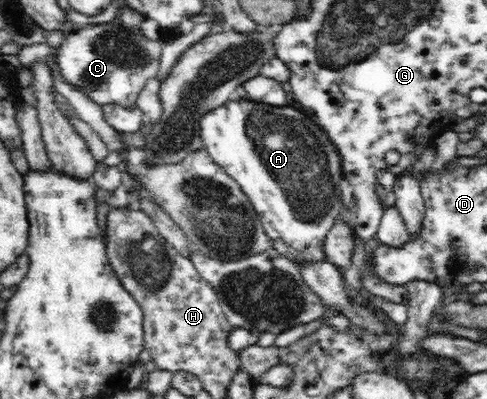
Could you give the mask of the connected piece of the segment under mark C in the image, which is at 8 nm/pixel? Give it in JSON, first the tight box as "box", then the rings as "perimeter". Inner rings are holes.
{"box":[55,23,164,107],"perimeter":[[[100,23],[94,27],[76,29],[66,35],[64,43],[56,49],[55,61],[61,75],[69,85],[81,91],[98,105],[117,104],[122,107],[137,107],[136,99],[143,91],[148,79],[157,77],[164,41],[148,39],[140,33],[126,33],[122,24]],[[142,47],[146,47],[146,65],[136,65]]]}

